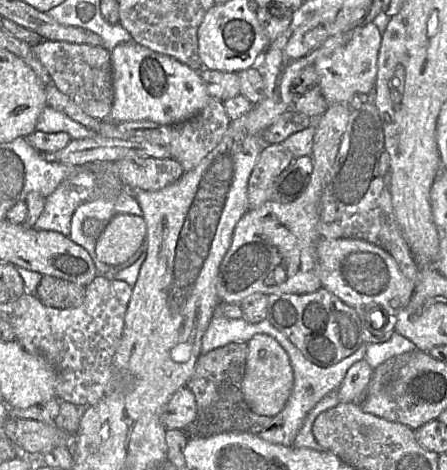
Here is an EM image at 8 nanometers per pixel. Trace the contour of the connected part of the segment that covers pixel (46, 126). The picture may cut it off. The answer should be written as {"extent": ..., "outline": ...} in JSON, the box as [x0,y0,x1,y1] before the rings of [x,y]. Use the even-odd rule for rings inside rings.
{"extent":[36,107,96,140],"outline":[[[46,107],[38,117],[36,131],[44,133],[67,133],[72,140],[82,140],[96,135],[95,132],[71,119],[62,112]]]}

